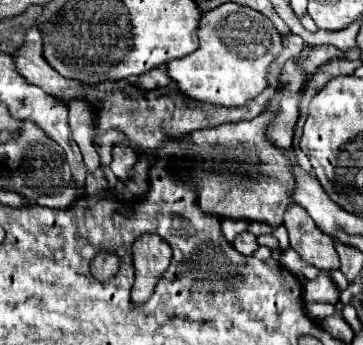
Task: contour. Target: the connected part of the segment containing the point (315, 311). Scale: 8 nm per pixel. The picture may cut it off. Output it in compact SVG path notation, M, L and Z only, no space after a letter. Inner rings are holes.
M308 304L306 306L306 314L312 318L312 320L322 320L326 314L332 314L334 310L340 310L342 306L340 304Z

